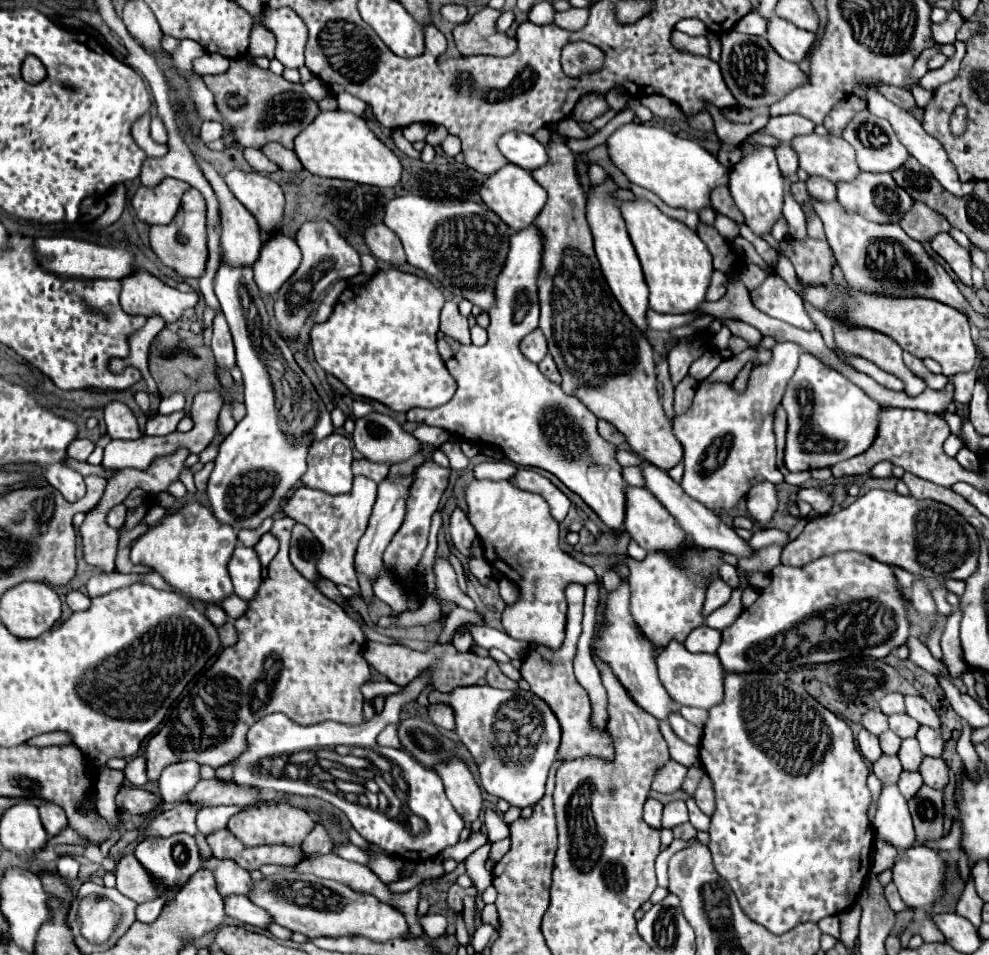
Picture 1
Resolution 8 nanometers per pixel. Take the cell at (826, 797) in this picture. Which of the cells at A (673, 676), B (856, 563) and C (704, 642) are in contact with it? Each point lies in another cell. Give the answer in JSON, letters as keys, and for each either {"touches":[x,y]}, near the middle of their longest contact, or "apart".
{"A":{"touches":[723,692]},"B":{"touches":[756,670]},"C":"apart"}

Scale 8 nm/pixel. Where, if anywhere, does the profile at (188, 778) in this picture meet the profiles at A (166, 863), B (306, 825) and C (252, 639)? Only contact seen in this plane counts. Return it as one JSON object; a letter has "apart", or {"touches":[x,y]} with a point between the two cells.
{"A":"apart","B":"apart","C":{"touches":[176,762]}}

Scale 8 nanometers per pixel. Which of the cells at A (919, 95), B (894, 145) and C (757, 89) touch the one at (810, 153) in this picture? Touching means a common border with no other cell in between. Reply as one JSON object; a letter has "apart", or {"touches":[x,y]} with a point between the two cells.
{"A":"apart","B":{"touches":[853,151]},"C":"apart"}

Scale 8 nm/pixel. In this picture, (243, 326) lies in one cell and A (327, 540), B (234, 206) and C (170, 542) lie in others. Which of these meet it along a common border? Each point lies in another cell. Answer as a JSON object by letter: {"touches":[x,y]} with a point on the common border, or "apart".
{"A":{"touches":[287,496]},"B":{"touches":[235,264]},"C":{"touches":[221,521]}}

